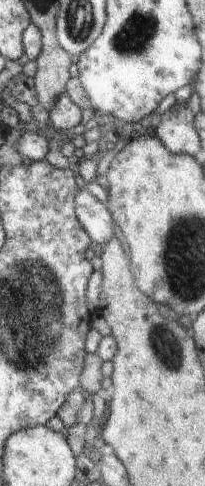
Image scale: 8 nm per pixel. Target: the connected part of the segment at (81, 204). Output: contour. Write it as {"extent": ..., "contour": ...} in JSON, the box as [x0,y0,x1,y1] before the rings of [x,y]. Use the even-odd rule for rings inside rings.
{"extent":[77,187,118,246],"contour":[[[85,187],[77,195],[77,214],[83,227],[90,232],[95,245],[102,246],[105,241],[113,239],[118,234],[106,204],[93,197]]]}

